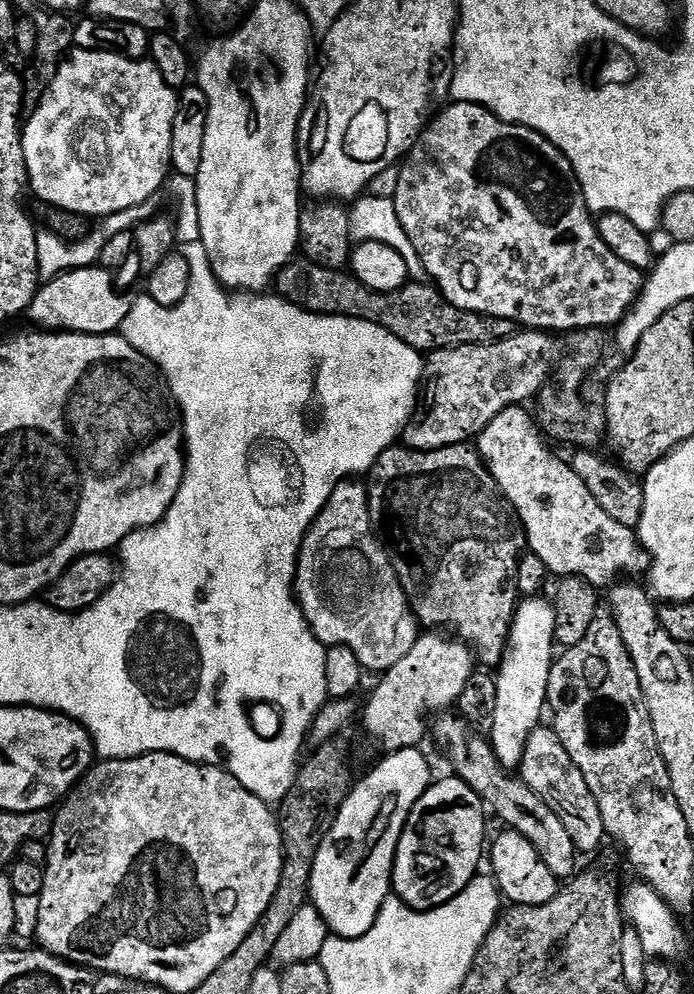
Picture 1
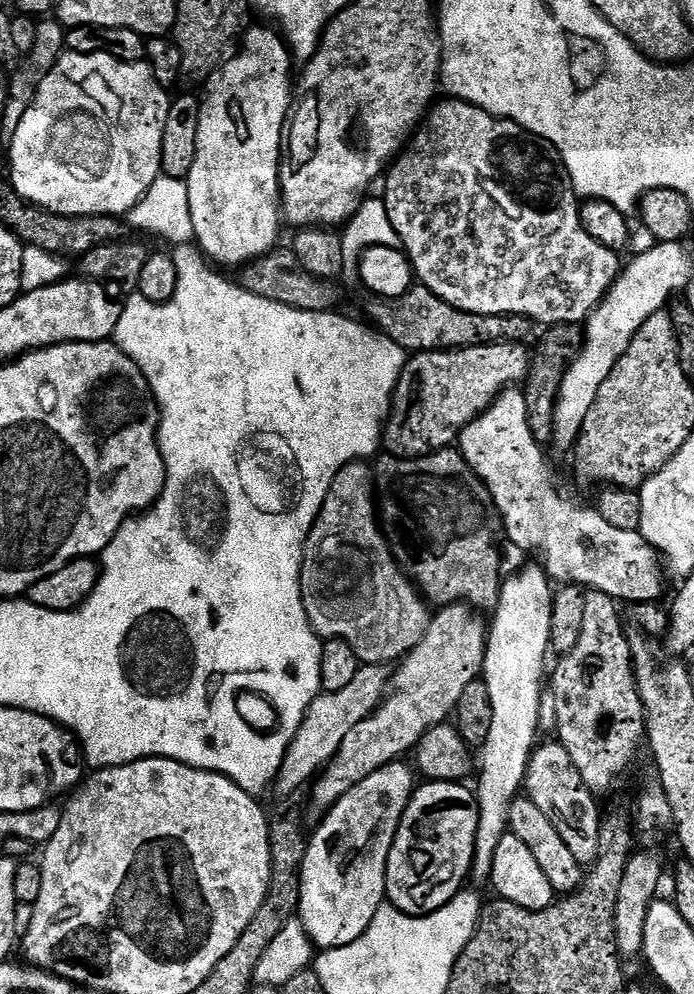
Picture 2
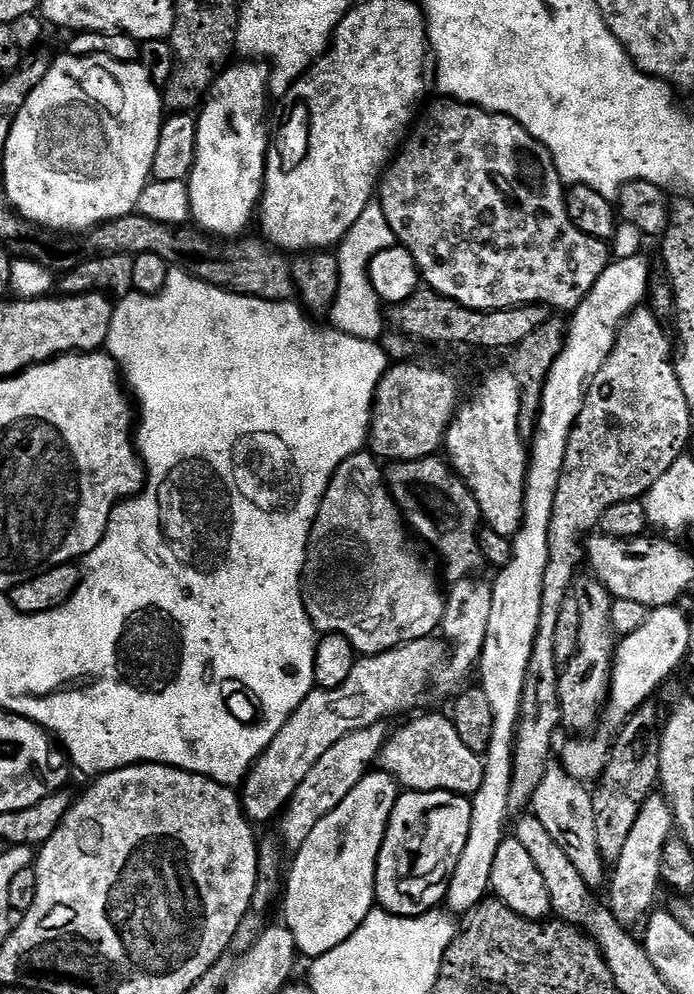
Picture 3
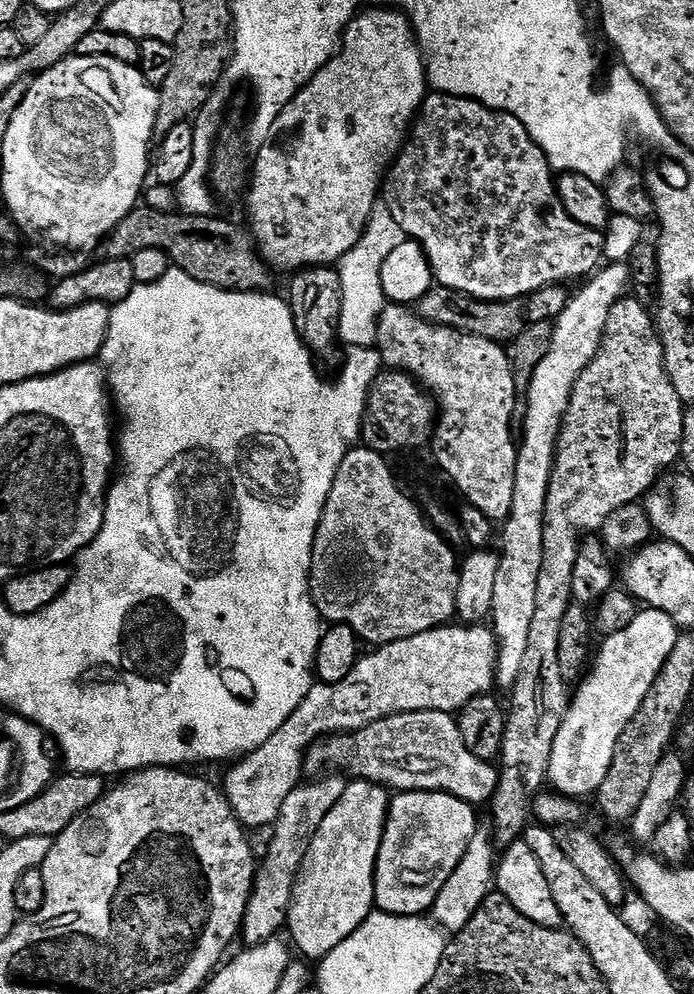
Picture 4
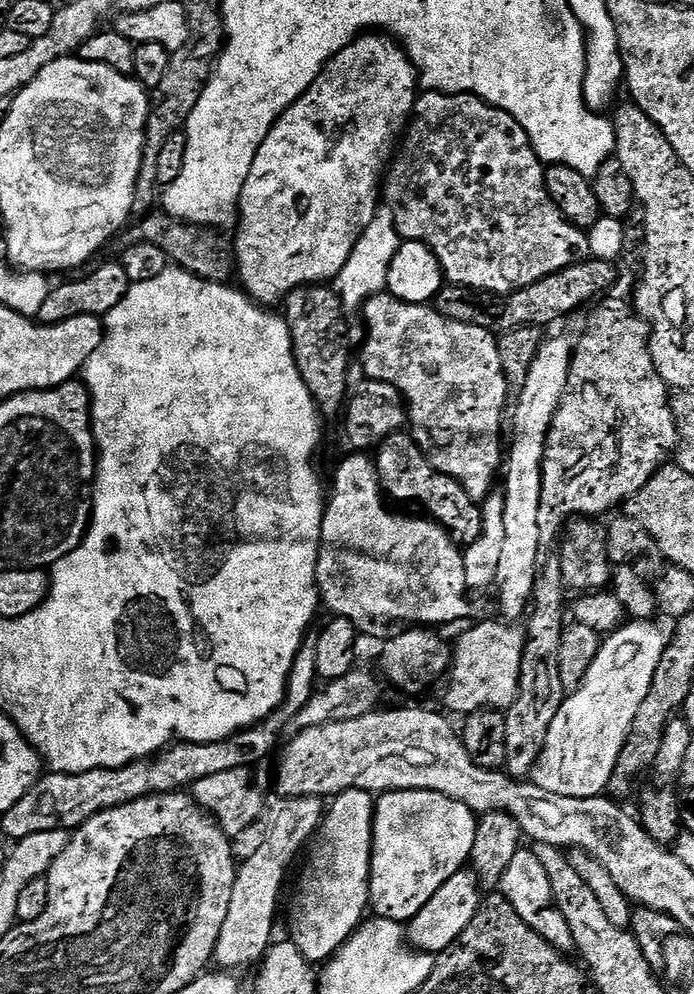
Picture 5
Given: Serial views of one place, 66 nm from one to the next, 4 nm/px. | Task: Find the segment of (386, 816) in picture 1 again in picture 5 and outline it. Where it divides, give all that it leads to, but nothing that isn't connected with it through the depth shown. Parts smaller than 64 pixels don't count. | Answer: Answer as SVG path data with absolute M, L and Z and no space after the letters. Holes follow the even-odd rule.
M362 790L341 792L327 809L310 848L312 857L308 860L308 868L300 872L292 913L288 916L287 935L308 961L324 962L335 956L369 911L368 876L372 873L372 823L375 817L373 793Z

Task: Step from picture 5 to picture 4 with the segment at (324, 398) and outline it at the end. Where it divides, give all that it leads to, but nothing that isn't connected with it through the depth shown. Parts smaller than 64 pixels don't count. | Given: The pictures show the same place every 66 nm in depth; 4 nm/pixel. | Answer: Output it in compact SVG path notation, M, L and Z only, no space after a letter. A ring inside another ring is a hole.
M332 266L302 268L289 280L292 281L288 284L286 299L302 342L312 351L313 357L321 365L332 364L336 359L339 361L342 351L338 330L338 322L342 314L342 282L339 271Z

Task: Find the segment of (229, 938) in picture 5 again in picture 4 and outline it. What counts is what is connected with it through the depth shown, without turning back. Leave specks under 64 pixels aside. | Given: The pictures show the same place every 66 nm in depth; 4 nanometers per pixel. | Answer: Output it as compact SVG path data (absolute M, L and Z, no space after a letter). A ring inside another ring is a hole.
M332 774L327 778L301 783L299 788L295 788L287 796L286 802L282 802L282 810L278 810L278 818L270 828L272 841L268 844L268 853L259 861L256 878L252 881L252 896L248 899L242 925L242 940L244 936L245 945L265 944L279 933L276 932L279 928L281 931L287 925L288 908L292 904L292 887L296 885L296 875L306 858L306 850L310 850L310 842L314 834L318 834L322 818L326 818L326 814L334 810L348 786L349 781L343 775Z

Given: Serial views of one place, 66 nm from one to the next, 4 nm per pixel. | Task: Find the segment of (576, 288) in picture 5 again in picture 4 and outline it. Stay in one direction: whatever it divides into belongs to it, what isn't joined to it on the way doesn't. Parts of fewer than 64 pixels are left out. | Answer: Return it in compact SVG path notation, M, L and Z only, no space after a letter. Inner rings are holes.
M434 286L418 302L418 314L431 324L453 328L459 332L474 334L478 338L493 340L496 344L507 345L532 324L555 322L569 302L568 290L567 287L557 286L543 288L534 294L513 300L476 300L458 290Z

